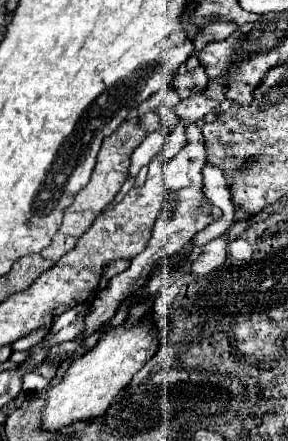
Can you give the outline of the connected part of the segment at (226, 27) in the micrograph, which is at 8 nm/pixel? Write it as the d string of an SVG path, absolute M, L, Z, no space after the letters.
M211 20L207 22L197 36L193 38L193 44L197 50L203 50L207 44L211 42L221 42L225 38L229 38L231 34L235 34L239 30L239 26L235 22L219 22L219 20Z

